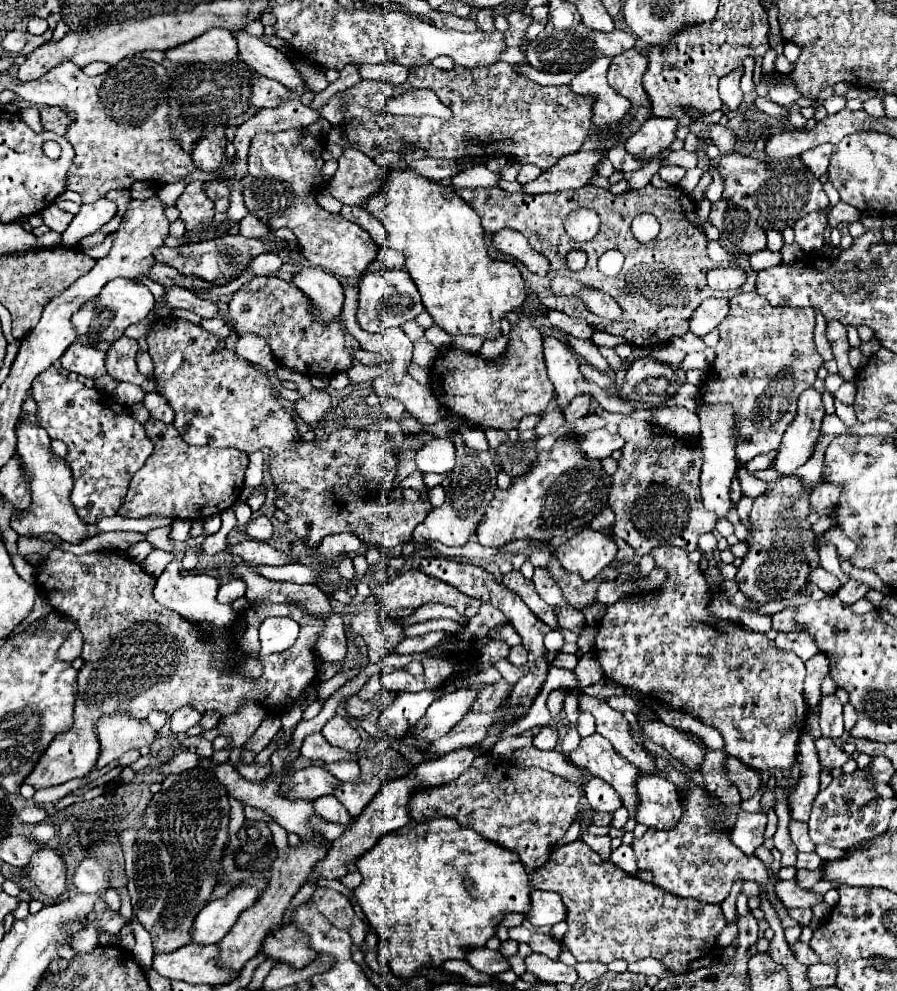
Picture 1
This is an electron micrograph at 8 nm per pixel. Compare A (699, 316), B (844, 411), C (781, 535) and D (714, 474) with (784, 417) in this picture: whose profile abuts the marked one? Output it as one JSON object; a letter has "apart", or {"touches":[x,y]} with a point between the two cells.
{"A":{"touches":[725,316]},"B":"apart","C":"apart","D":{"touches":[733,423]}}

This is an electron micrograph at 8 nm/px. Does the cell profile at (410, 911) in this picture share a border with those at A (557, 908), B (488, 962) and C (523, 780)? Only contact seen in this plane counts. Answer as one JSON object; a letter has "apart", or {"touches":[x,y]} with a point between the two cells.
{"A":{"touches":[529,902]},"B":{"touches":[470,946]},"C":{"touches":[477,835]}}

